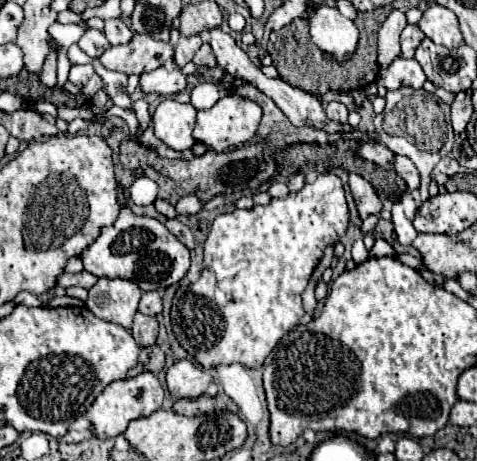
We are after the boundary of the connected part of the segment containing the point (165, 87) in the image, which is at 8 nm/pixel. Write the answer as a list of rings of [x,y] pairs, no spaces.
[[[159,67],[151,73],[141,75],[141,89],[145,93],[159,93],[159,95],[175,95],[185,91],[187,77],[179,69]]]

